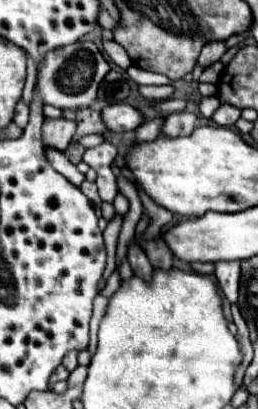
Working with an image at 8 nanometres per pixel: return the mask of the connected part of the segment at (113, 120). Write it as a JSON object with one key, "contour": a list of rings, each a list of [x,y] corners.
{"contour":[[[114,104],[106,106],[102,110],[104,124],[112,132],[126,132],[126,130],[136,130],[144,122],[144,114],[138,108],[132,108],[130,104]]]}

